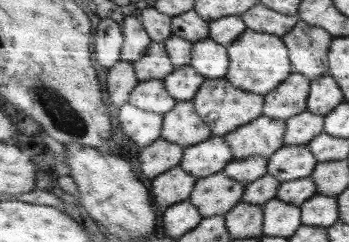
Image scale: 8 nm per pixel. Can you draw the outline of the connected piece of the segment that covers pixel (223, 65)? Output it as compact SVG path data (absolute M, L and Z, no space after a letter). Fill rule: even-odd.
M208 37L192 43L190 67L205 79L225 78L229 57L227 47Z

